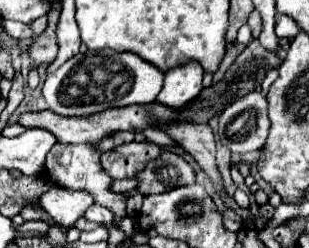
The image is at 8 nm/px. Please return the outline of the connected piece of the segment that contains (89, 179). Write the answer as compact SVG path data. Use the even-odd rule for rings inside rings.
M85 143L85 145L53 145L53 149L47 155L47 165L45 165L45 175L47 179L59 183L65 189L85 189L95 197L95 203L107 207L113 211L113 225L117 227L125 217L125 197L119 193L109 191L109 175L103 171L99 163L99 147L95 143Z

